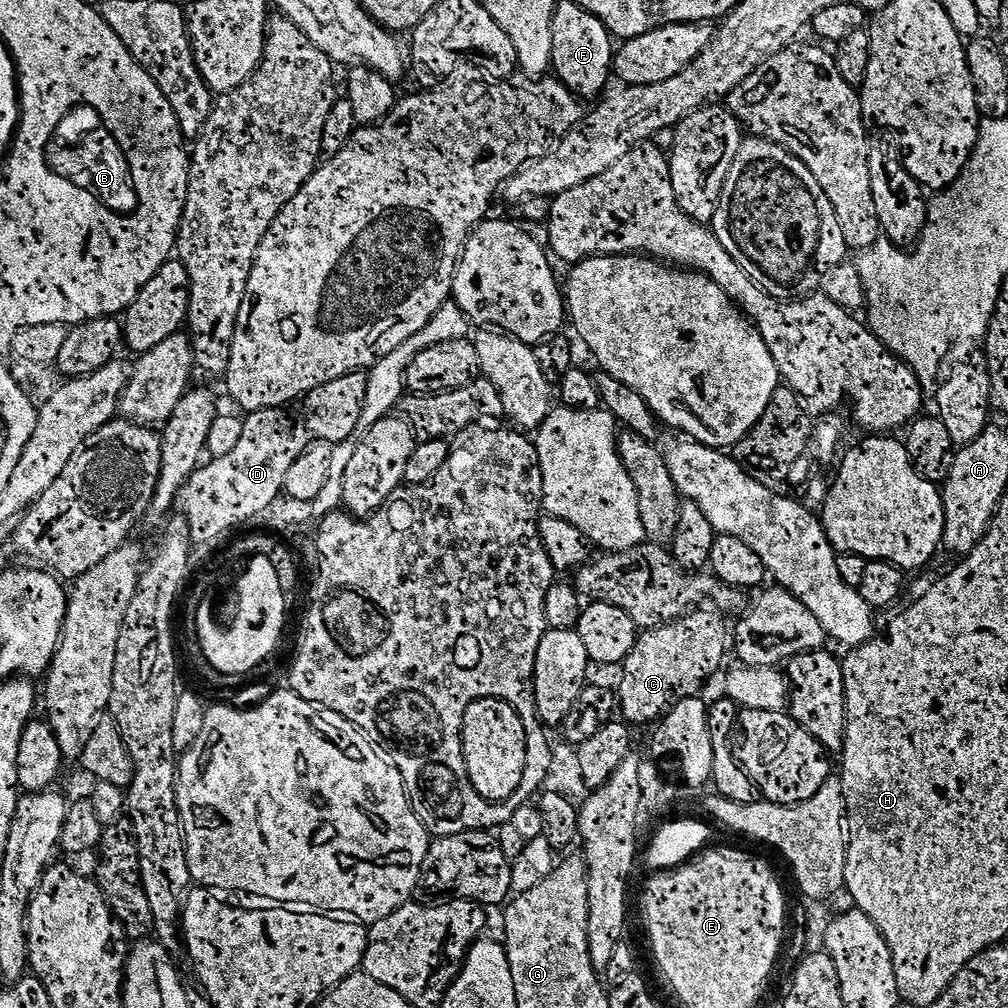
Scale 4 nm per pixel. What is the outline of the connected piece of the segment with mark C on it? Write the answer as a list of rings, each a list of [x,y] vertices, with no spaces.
[[[697,610],[689,612],[686,616],[663,624],[661,628],[649,628],[641,631],[636,638],[636,645],[624,659],[620,676],[620,696],[618,692],[618,712],[622,715],[623,723],[629,726],[635,724],[648,724],[659,721],[668,709],[674,707],[680,700],[690,700],[697,695],[696,692],[704,684],[704,679],[712,672],[712,667],[724,656],[724,651],[729,651],[730,636],[724,629],[721,617],[712,610]]]

